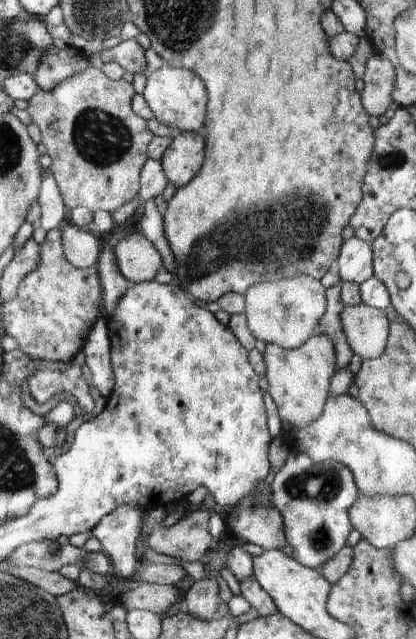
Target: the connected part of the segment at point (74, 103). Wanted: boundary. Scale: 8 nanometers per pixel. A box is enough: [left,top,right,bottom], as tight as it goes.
[26,65,154,213]

